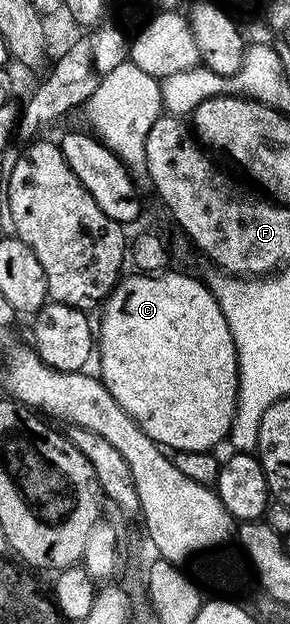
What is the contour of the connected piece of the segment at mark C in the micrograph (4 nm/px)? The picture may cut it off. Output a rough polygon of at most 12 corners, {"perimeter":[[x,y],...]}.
{"perimeter":[[133,272],[98,376],[168,451],[236,418],[236,344],[188,273]]}

